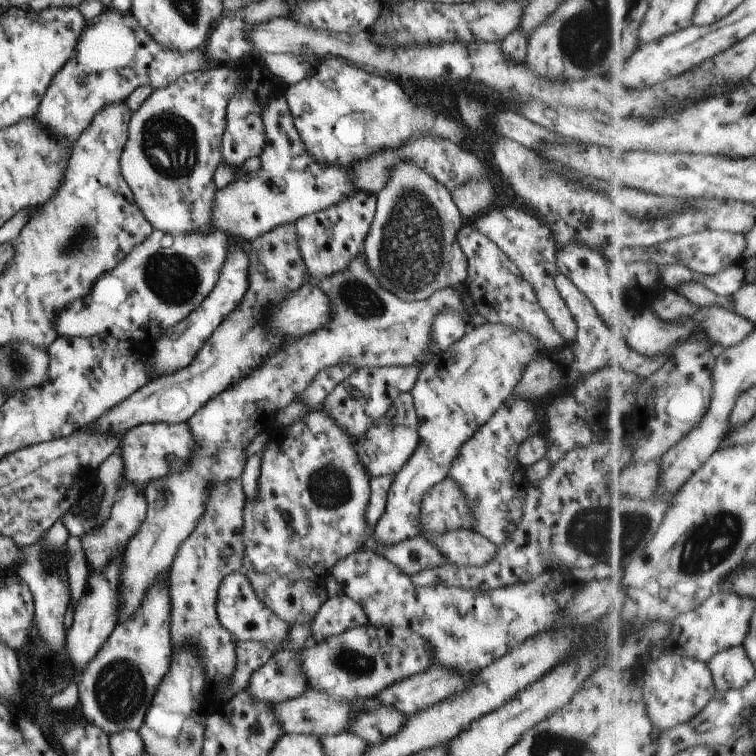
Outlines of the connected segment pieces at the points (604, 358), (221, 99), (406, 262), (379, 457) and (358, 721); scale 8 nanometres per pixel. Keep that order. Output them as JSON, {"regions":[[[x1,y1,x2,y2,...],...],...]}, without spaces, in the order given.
{"regions":[[[558,272,554,276,554,285,573,317,576,333,572,342,570,344,565,343,561,349,538,352,529,361,519,382,516,382,513,387,511,395,527,401,536,411,541,410,541,414,543,414,544,408,550,405,555,397,570,394,574,384,577,381,582,381,584,376,589,375,591,371,609,367,623,367,628,373,635,373,644,381,646,377,657,373,671,358,667,355,661,357,641,354,626,341,622,331,619,331,618,334,610,331,609,327,600,319,589,299,582,292,579,292,573,282,564,277,563,274]],[[217,66,204,71,193,71,185,73,176,78,167,86,153,89,149,96,139,105,139,107,131,113,127,123,126,141,120,152,118,160,119,170,123,180,127,183,131,191,133,200,141,214,145,217,147,223,151,225,153,230,160,230,166,237,176,234,191,234,191,233,210,233,215,231,214,227,210,226,210,208,214,198,214,192,217,190,212,183,214,168,221,162,222,154,220,151,222,134,226,125,225,107,228,98,240,88,240,78,237,77,237,68,227,66]],[[411,161,396,163,389,176,387,184,375,194,374,217,362,242,361,254,369,272,379,286,407,302,429,298,435,291,463,283,467,263,456,234,464,222,451,200,450,192]],[[399,393,383,416,375,419,363,437,355,441,354,451,370,477,393,476,401,470,418,441,418,420,410,393]],[[377,706,367,711,364,709,350,719,347,732,356,734,368,745,383,742,393,736,403,726,405,716,395,708]]]}

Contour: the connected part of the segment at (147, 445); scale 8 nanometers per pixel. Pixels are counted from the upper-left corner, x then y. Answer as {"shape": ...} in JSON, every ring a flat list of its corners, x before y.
{"shape":[[143,423,141,426,135,426,125,431,125,434,119,438,119,454,123,463,123,480,129,484,135,484,139,492,151,480,159,480,167,474,167,462,165,456,173,454,180,459,187,459,192,455,191,446,195,447,196,442,189,434,188,426,185,423,165,424,165,423]]}

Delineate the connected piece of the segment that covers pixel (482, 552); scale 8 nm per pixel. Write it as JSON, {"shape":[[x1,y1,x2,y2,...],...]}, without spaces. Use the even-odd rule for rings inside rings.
{"shape":[[457,529,446,533,420,534,433,543,447,562,460,567,486,565,496,553,498,546,471,529]]}

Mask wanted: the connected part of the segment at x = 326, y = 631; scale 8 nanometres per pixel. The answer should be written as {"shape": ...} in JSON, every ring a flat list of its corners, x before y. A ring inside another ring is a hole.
{"shape":[[341,593,339,596,326,597,326,601,318,608,309,624,308,642,309,644,323,642,369,622,363,609,347,595]]}

